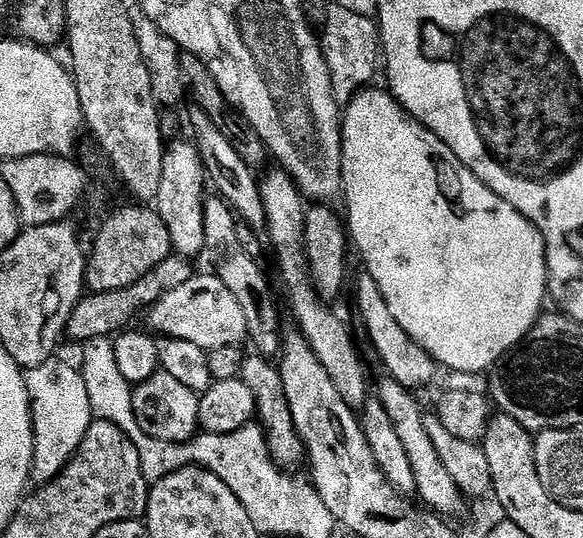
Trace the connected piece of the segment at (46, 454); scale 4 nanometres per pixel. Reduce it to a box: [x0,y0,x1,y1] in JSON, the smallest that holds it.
[25,360,82,484]

